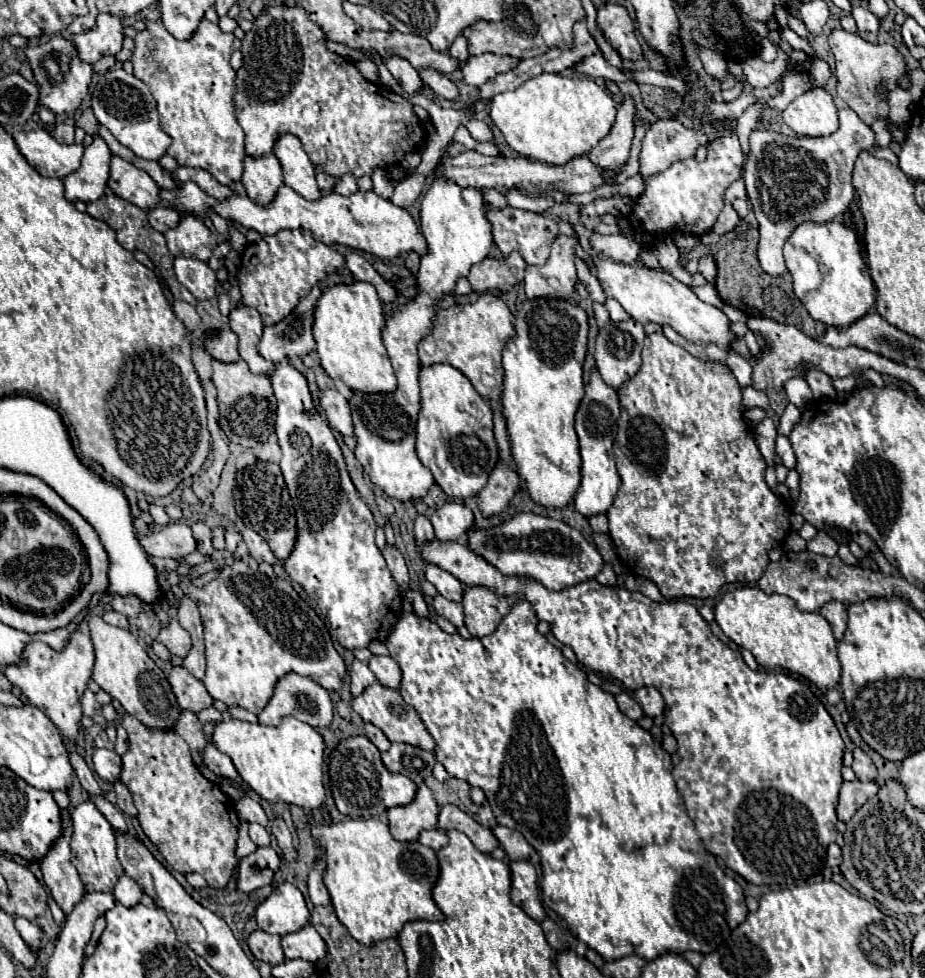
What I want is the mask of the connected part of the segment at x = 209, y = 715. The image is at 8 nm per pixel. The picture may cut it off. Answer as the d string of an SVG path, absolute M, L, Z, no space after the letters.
M213 706L201 710L197 716L199 716L199 720L201 720L203 724L207 724L207 722L221 722L221 720L223 720L223 714L221 714L219 710L215 710Z

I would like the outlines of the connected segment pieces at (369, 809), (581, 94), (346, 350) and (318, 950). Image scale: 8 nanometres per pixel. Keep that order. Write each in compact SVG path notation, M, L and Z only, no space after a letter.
M351 736L341 740L329 756L329 782L335 806L351 818L377 818L391 806L405 806L415 796L415 782L403 774L389 772L381 760L381 752L367 736Z
M559 74L535 76L523 82L517 90L497 94L491 100L491 120L503 132L507 144L521 156L543 164L565 164L565 160L573 160L573 156L581 156L587 150L595 148L597 142L609 134L615 122L615 114L617 114L615 100L593 80L569 78Z
M355 280L351 284L341 282L341 284L327 286L315 304L315 322L313 322L313 338L317 344L315 352L317 352L319 362L325 368L325 372L331 378L343 380L351 390L361 390L361 392L371 392L371 394L393 392L397 388L397 380L395 380L387 350L385 350L383 340L381 340L383 326L385 326L383 306L381 306L381 300L371 284Z
M305 924L297 932L285 934L281 938L281 948L289 960L303 958L309 962L317 962L325 956L325 942L311 924Z

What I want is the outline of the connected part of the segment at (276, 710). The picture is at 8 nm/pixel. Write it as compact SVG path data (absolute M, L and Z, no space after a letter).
M295 672L285 674L283 678L279 678L271 700L257 714L257 718L259 718L261 724L277 726L283 716L293 716L293 718L297 718L297 720L301 720L301 722L305 722L305 724L309 724L313 728L327 728L331 724L331 720L333 720L333 704L331 704L329 692L325 688L321 688L317 682L313 682L311 678L299 676Z

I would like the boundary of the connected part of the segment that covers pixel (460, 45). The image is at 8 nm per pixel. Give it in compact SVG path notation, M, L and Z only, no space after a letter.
M459 34L459 36L455 38L455 42L453 42L451 48L449 48L449 54L451 54L453 58L457 58L457 60L467 60L467 58L469 58L469 54L467 54L467 40L465 40L463 34Z

